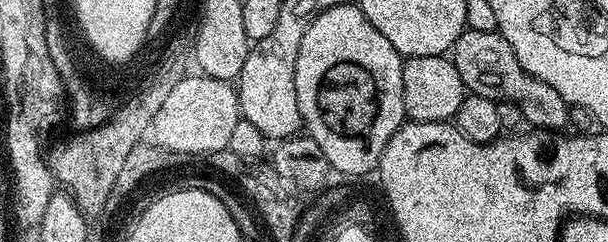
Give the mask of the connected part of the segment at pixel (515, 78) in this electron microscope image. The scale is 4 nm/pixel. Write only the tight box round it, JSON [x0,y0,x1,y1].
[452,28,571,132]

